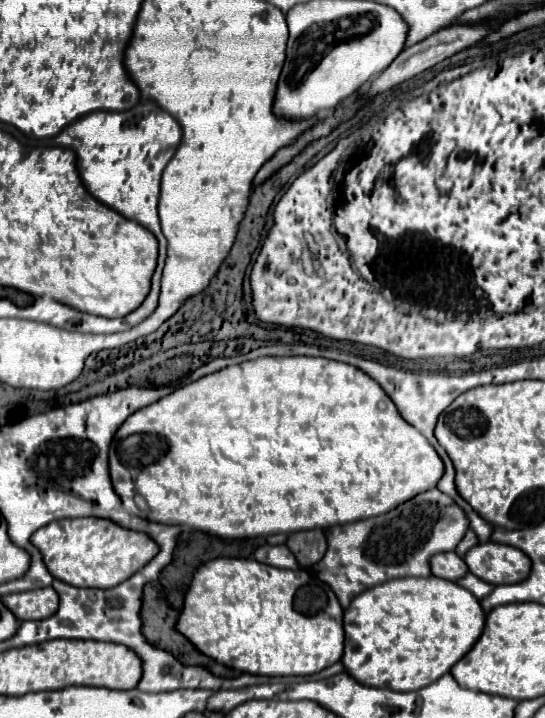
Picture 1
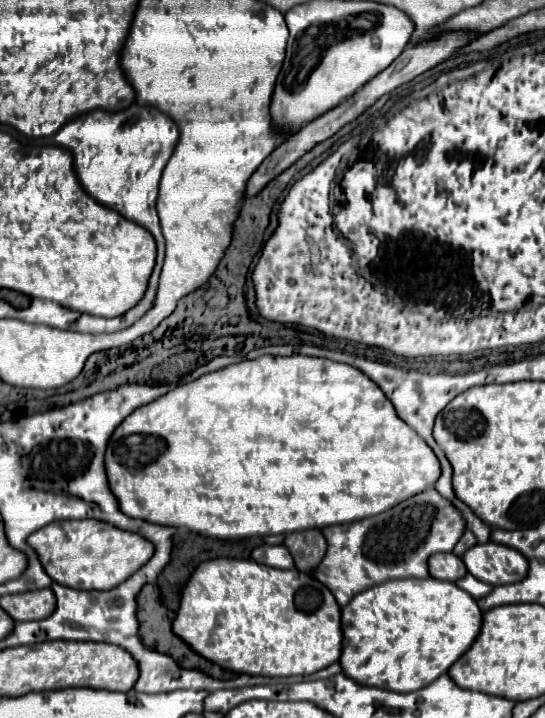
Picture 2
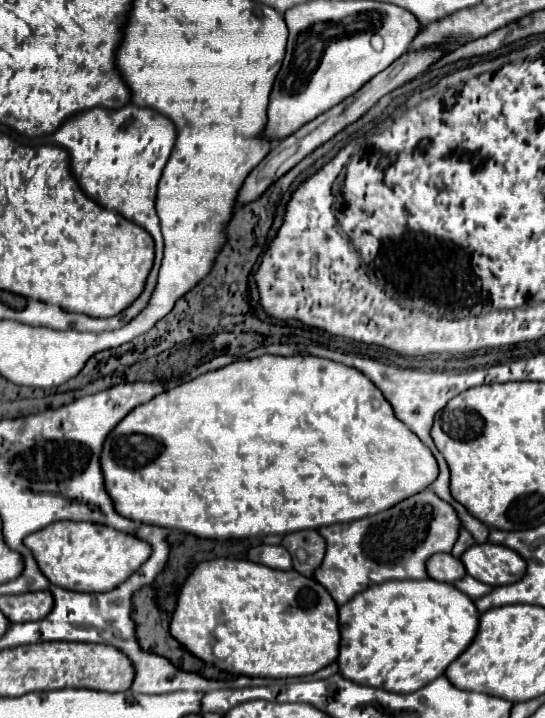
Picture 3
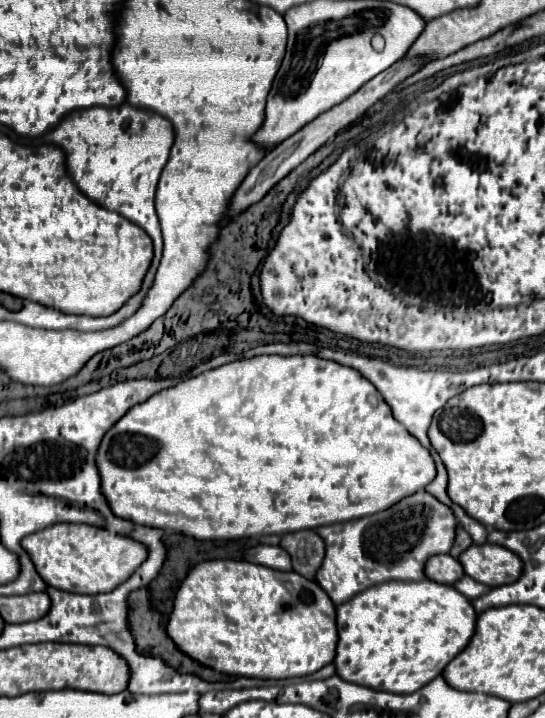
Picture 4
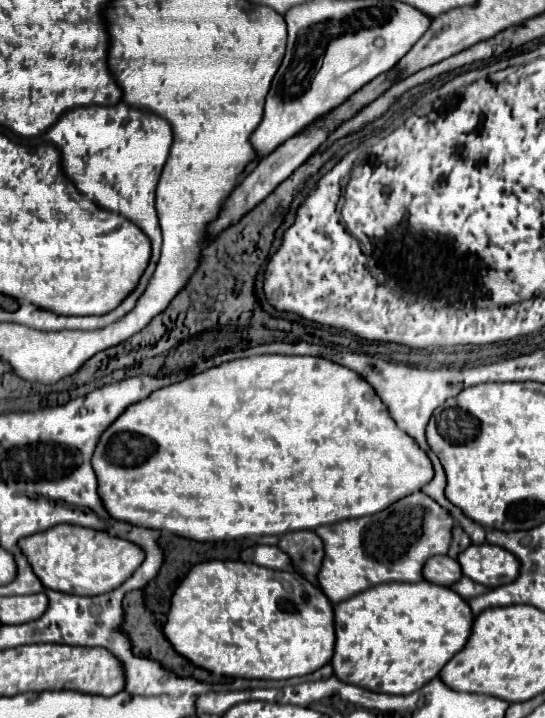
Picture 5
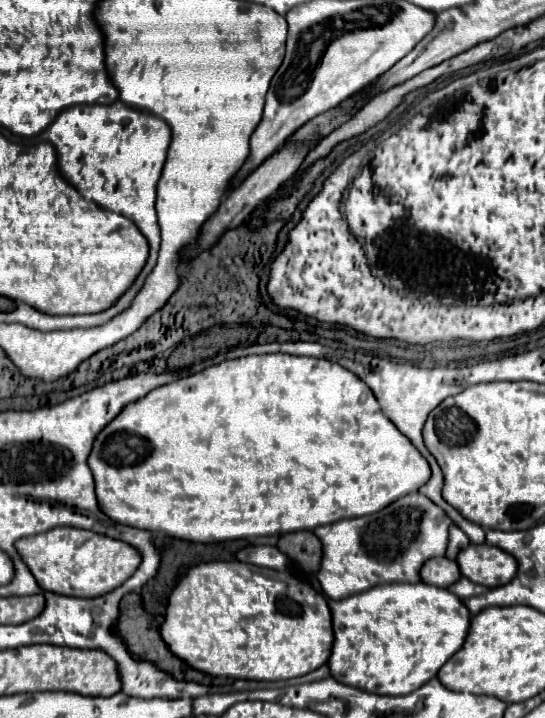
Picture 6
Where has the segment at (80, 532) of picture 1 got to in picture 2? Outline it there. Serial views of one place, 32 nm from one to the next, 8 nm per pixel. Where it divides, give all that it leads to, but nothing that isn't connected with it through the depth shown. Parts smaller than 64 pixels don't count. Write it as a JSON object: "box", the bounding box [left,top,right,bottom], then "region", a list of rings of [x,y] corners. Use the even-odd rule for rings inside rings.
{"box":[26,520,154,590],"region":[[[98,520],[52,522],[28,536],[26,542],[40,556],[40,564],[52,582],[74,590],[112,590],[142,568],[154,554],[154,546],[140,534],[124,532]]]}

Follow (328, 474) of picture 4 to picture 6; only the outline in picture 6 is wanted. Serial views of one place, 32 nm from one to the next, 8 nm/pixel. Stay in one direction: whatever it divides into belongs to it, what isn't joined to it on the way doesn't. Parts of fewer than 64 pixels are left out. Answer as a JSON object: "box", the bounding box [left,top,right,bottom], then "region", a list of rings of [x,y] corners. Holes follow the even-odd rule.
{"box":[88,354,430,544],"region":[[[260,354],[260,356],[244,356],[236,360],[226,360],[216,366],[204,368],[198,374],[174,380],[160,388],[150,390],[144,398],[128,404],[94,440],[94,448],[88,456],[88,466],[92,468],[96,498],[100,510],[116,524],[128,524],[132,528],[148,530],[148,532],[164,532],[166,536],[212,544],[226,540],[240,540],[250,536],[274,536],[298,530],[314,530],[316,526],[332,524],[342,518],[366,516],[374,514],[380,508],[386,508],[392,500],[416,492],[430,478],[430,466],[422,458],[422,454],[408,442],[408,438],[398,432],[396,426],[384,416],[378,400],[372,390],[352,374],[324,358],[306,358],[306,356],[290,356],[290,354]]]}

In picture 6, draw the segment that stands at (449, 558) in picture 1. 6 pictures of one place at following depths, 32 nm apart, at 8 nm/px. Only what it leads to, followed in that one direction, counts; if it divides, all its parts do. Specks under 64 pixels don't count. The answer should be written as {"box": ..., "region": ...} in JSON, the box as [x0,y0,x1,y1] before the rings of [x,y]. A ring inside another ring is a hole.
{"box":[420,556,460,588],"region":[[[440,556],[440,558],[432,558],[424,564],[424,568],[420,570],[420,578],[426,584],[434,584],[438,588],[448,588],[450,584],[454,584],[460,578],[460,568],[456,562],[448,560],[446,556]]]}

